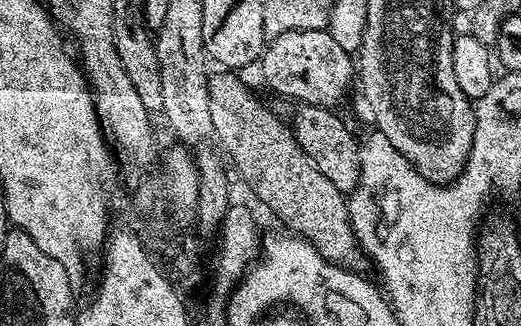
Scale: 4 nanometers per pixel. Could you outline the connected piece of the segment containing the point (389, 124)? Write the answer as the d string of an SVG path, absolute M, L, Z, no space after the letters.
M460 87L434 95L430 103L418 103L414 111L398 111L394 103L386 103L386 115L377 128L430 183L447 184L466 167L474 136L474 107Z

